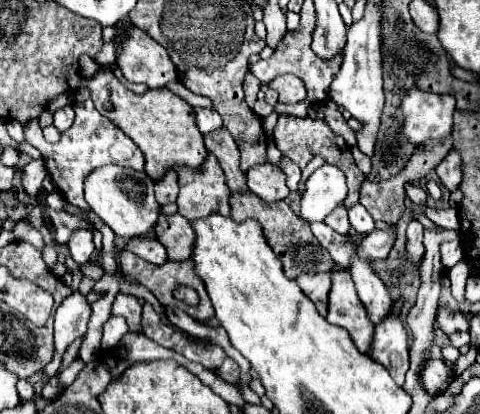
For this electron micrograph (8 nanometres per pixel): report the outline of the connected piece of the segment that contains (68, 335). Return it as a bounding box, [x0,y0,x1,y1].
[45,291,91,377]

